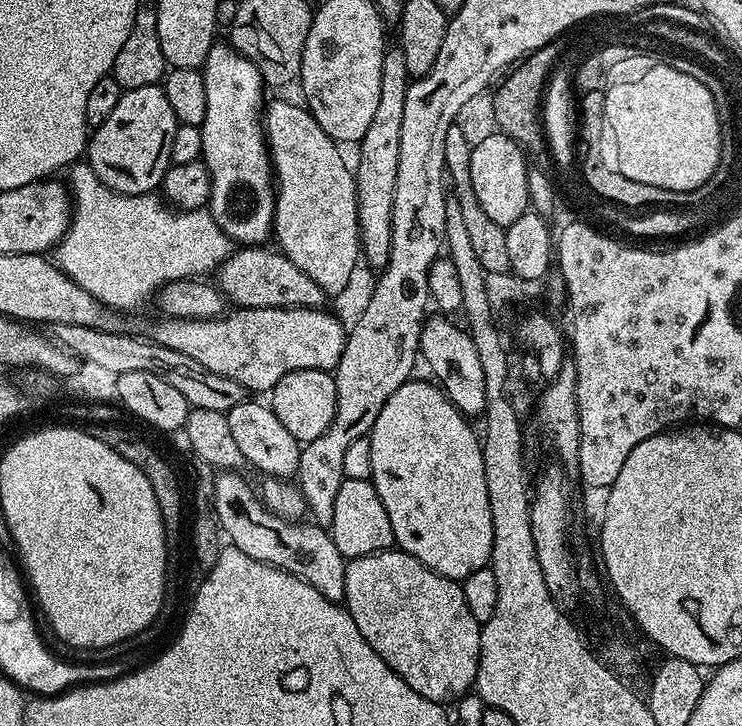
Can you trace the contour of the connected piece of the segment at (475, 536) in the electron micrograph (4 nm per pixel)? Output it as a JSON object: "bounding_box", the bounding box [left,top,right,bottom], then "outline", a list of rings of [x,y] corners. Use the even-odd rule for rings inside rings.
{"bounding_box":[370,378,494,582],"outline":[[[413,378],[408,380],[390,398],[386,398],[386,406],[382,406],[382,414],[378,414],[378,422],[374,422],[370,433],[370,458],[373,459],[372,485],[378,490],[378,498],[382,498],[382,506],[386,506],[386,515],[390,518],[390,526],[394,530],[395,547],[401,552],[408,552],[418,562],[422,562],[430,570],[442,574],[457,582],[474,574],[474,570],[489,567],[494,546],[494,522],[490,514],[490,498],[486,494],[486,470],[482,470],[482,440],[471,428],[469,421],[448,401],[443,388],[435,383],[427,384],[424,380]]]}

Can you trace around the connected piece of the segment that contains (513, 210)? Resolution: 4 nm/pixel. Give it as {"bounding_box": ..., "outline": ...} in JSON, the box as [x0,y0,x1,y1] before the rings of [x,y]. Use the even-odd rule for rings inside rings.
{"bounding_box":[470,130,529,228],"outline":[[[497,130],[488,138],[483,139],[478,145],[472,146],[470,154],[470,183],[474,185],[474,198],[482,205],[492,221],[498,226],[508,228],[524,212],[529,211],[528,198],[528,169],[529,161],[524,151],[520,149],[510,137]]]}

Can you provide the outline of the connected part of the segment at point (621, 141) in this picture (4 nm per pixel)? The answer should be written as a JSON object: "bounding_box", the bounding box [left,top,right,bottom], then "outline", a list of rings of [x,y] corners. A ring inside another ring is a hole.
{"bounding_box":[602,66,719,192],"outline":[[[667,66],[664,70],[651,72],[644,80],[632,82],[630,86],[615,88],[610,94],[603,93],[602,114],[611,119],[612,128],[615,128],[621,173],[634,182],[646,182],[646,186],[662,186],[679,192],[694,191],[707,182],[719,165],[718,110],[714,98],[710,98],[710,90],[706,90],[706,86],[696,78],[690,78],[690,74],[682,74],[682,71]]]}

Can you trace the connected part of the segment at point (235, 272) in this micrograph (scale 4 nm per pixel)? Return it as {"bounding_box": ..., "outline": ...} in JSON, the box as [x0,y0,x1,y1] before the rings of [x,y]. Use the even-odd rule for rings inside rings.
{"bounding_box":[214,246,326,308],"outline":[[[240,246],[235,249],[237,252],[233,256],[225,255],[215,269],[216,277],[214,283],[223,294],[225,301],[236,308],[320,308],[326,294],[314,282],[314,278],[309,278],[307,274],[302,274],[290,258],[286,258],[279,250],[271,252],[268,246]]]}

